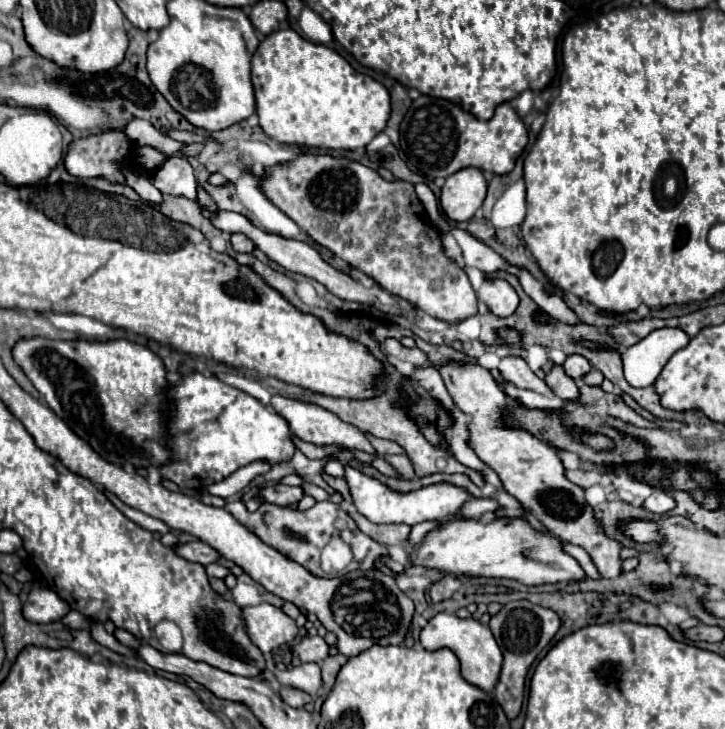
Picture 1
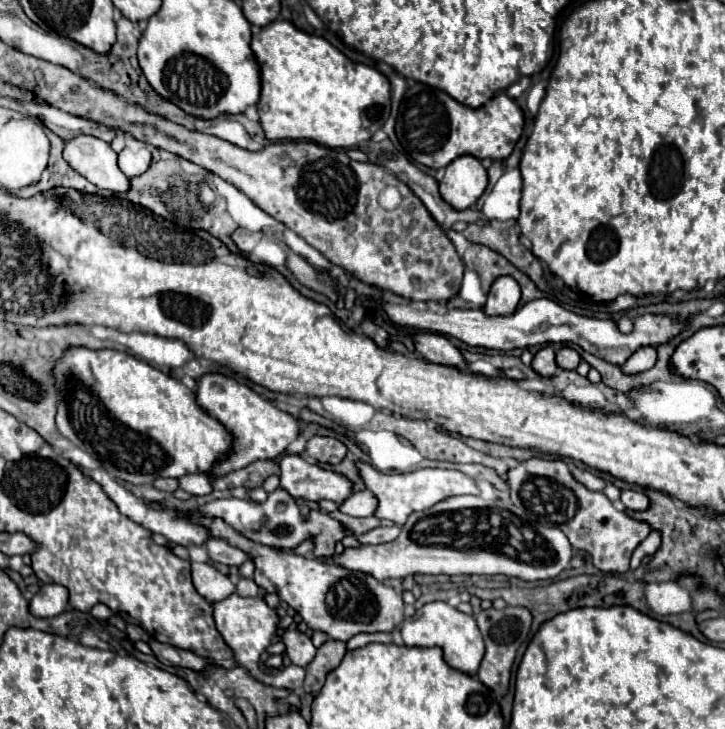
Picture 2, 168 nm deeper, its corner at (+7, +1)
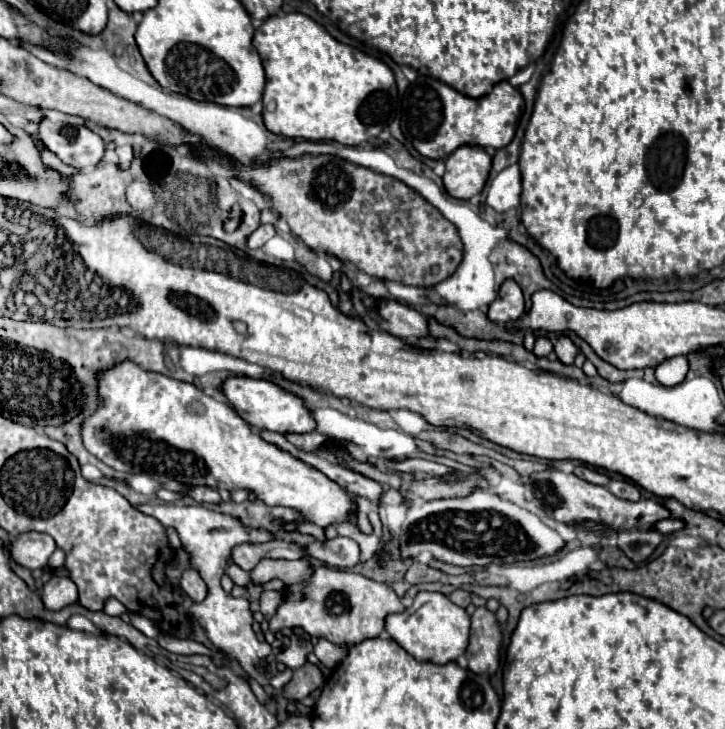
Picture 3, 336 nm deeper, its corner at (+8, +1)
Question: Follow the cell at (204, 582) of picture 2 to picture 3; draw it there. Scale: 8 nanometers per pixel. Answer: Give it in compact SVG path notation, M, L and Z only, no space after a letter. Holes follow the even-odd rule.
M192 568L184 570L184 574L180 578L180 588L186 596L192 598L192 602L202 602L206 598L206 584L200 578L200 574Z

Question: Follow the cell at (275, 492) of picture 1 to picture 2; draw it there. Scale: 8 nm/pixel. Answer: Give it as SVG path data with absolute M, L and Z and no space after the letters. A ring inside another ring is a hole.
M301 456L295 460L283 458L281 460L281 470L283 470L283 480L281 488L289 492L295 500L333 500L333 502L343 502L351 494L351 482L335 472L323 470L317 464L305 462Z

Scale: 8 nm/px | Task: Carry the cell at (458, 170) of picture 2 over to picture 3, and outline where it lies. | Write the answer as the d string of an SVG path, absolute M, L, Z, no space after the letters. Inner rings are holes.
M460 146L446 158L446 174L444 174L444 188L452 198L458 200L470 200L474 194L480 194L488 174L492 168L492 158L482 146Z

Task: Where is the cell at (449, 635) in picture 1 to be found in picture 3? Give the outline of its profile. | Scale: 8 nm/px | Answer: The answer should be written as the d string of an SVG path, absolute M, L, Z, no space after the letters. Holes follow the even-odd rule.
M418 592L414 604L400 614L388 614L384 628L392 640L396 640L418 662L446 664L466 652L470 638L470 616L464 608L450 602L440 592Z

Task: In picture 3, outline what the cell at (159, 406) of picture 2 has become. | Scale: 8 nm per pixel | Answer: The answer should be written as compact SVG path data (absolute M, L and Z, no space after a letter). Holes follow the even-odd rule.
M122 362L102 372L100 408L84 422L82 438L90 454L120 472L154 474L160 482L178 480L214 490L244 488L268 506L286 506L308 522L326 528L358 518L358 498L320 470L260 438L238 412L206 396L194 384L146 372Z

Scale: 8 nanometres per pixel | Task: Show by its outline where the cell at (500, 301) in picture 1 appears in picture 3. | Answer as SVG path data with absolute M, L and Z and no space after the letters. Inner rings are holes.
M504 282L500 286L498 298L490 304L488 310L488 318L492 322L500 322L500 324L510 324L516 322L524 316L526 308L524 308L524 298L522 298L522 290L516 282Z

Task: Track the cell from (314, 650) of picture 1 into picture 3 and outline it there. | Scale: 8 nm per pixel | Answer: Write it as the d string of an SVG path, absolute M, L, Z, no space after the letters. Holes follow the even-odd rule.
M292 635L289 646L278 653L275 660L286 664L292 670L300 668L306 662L306 642L300 636Z

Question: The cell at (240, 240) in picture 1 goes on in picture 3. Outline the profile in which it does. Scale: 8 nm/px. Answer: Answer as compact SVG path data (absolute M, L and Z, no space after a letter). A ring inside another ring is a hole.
M262 224L262 226L248 238L248 246L250 246L250 248L262 248L274 234L276 234L276 230L274 230L272 224Z

